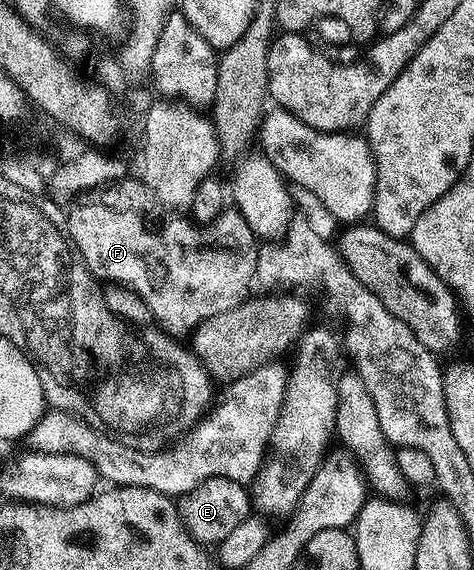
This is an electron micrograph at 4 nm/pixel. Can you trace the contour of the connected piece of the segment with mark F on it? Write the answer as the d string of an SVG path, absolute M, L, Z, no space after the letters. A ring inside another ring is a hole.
M125 176L117 182L107 182L106 185L97 186L93 190L86 190L79 193L77 197L69 203L68 209L64 214L64 230L68 235L77 255L81 258L87 270L99 280L107 280L109 283L118 283L124 287L129 287L139 294L142 300L151 310L153 321L159 327L165 329L166 333L171 336L189 335L198 329L199 324L204 320L208 320L212 316L216 316L220 312L228 312L232 308L236 308L241 302L245 302L251 297L252 290L250 285L255 285L256 275L258 273L258 252L260 249L259 239L255 238L252 228L248 228L248 220L244 220L244 216L237 208L227 208L223 210L220 216L216 216L216 220L205 224L195 224L193 221L186 222L166 222L159 230L149 230L148 227L142 226L142 194L144 195L144 187L137 177Z

